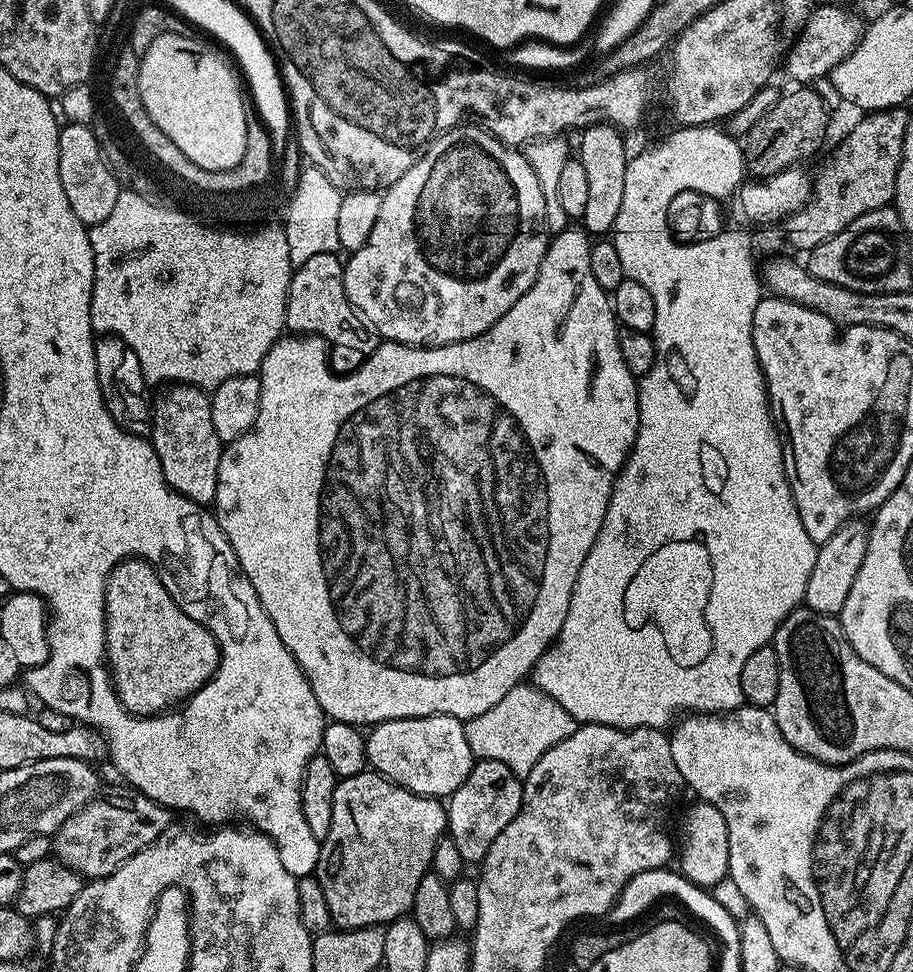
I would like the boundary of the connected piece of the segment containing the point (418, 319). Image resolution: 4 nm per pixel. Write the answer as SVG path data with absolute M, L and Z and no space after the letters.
M461 122L449 132L441 132L427 148L417 156L414 166L398 178L381 195L378 206L378 218L374 221L374 230L370 230L370 238L357 252L351 253L343 261L344 289L350 306L356 311L361 321L381 341L393 344L408 344L411 348L441 348L447 344L457 344L463 340L469 340L475 336L481 336L498 318L534 286L538 279L538 270L542 266L542 258L548 249L550 233L545 228L544 215L546 214L546 202L543 200L542 186L538 177L531 169L530 162L524 157L523 151L504 144L498 138L494 138L488 131L478 124Z

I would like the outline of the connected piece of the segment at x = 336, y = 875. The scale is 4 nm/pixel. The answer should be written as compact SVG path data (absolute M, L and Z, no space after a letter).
M371 770L337 779L336 789L334 790L334 814L330 818L330 834L326 834L326 838L321 840L318 862L314 866L315 878L322 886L322 894L326 894L326 902L330 905L333 925L340 930L346 928L370 928L373 926L387 926L394 920L407 917L412 910L414 894L418 891L418 882L422 882L424 875L430 871L434 850L438 846L438 842L445 839L447 827L448 814L445 805L437 797L414 794L410 790L398 786L393 780L388 780L381 776L379 772Z

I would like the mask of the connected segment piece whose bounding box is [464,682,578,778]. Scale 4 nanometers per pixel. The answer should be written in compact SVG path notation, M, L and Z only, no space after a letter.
M521 682L512 687L506 698L490 706L486 714L478 714L467 721L464 733L476 760L502 762L502 766L510 766L514 775L523 778L534 770L538 758L542 758L550 746L562 742L562 738L570 738L577 726L578 721L566 714L566 710L562 710L562 706L558 706L550 694L531 682Z

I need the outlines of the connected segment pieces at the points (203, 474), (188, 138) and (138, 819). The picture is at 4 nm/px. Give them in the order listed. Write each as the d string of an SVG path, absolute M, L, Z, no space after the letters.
M169 384L157 392L160 393L153 395L150 400L150 439L158 454L158 462L162 462L162 474L166 474L166 482L178 494L190 498L195 504L211 505L218 490L218 462L222 451L218 434L214 434L214 421L210 415L211 395L192 384Z
M163 32L139 57L138 90L146 114L158 130L182 150L195 166L208 171L228 171L242 162L246 149L246 114L242 110L242 84L237 73L228 69L228 64L216 52L211 52L192 34L174 34Z
M131 795L116 796L113 800L97 798L82 806L54 833L55 859L88 880L97 880L114 874L122 862L134 858L138 850L150 846L167 828L173 827L171 808L155 804L148 796Z

